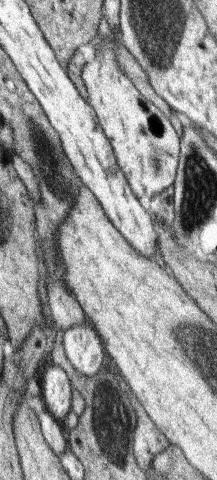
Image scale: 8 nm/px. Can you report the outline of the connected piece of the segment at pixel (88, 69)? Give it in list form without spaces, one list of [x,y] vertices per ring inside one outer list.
[[[102,20],[96,37],[96,39],[102,39],[102,46],[95,50],[96,54],[90,62],[85,62],[81,77],[87,90],[86,99],[94,108],[106,138],[110,140],[118,166],[124,172],[135,198],[147,205],[157,194],[174,184],[179,165],[180,137],[168,117],[153,102],[146,99],[135,84],[132,84],[132,80],[120,70],[118,48],[116,48],[116,45],[122,45],[120,30],[120,26],[112,28],[112,26],[105,25],[105,21]]]

